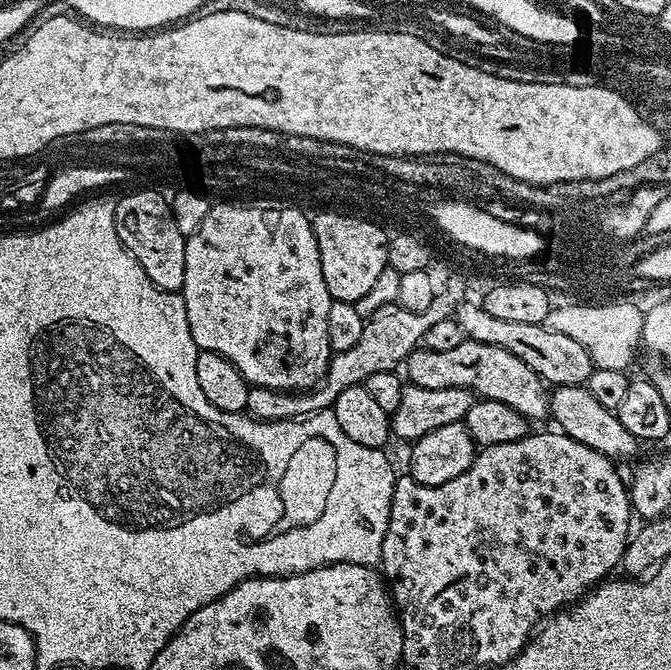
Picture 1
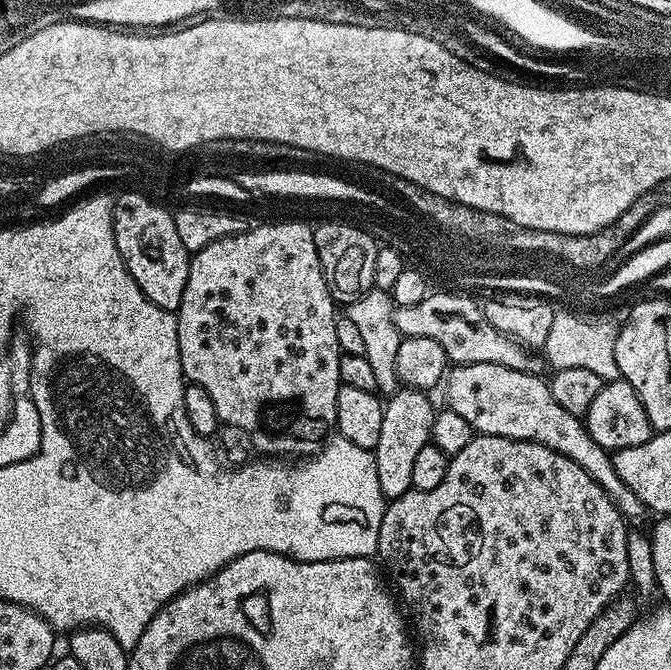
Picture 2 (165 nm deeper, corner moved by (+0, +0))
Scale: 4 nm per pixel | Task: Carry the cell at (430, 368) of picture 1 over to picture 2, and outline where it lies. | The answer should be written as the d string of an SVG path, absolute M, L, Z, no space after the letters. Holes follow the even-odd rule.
M474 362L455 365L447 373L442 392L448 395L447 407L454 414L462 414L470 422L473 433L482 436L501 436L511 440L529 440L546 446L582 466L602 490L614 502L625 521L640 520L646 516L642 498L618 478L614 462L608 451L594 438L590 438L585 421L560 406L551 393L549 381L543 375L522 370L510 370L510 366L494 366L494 362Z

